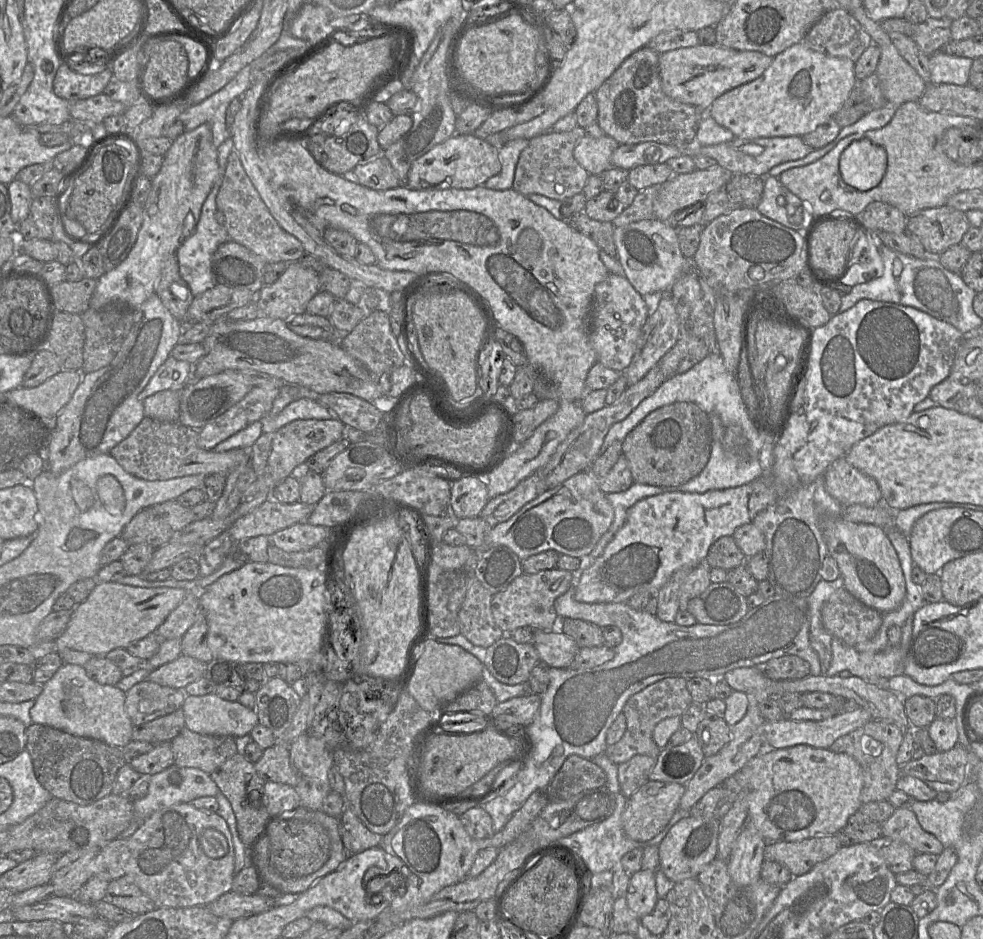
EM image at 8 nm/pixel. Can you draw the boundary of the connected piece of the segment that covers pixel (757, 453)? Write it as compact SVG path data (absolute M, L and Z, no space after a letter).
M719 352L709 353L706 358L697 363L687 372L666 379L653 394L645 398L624 420L611 426L603 440L600 453L603 453L613 442L623 442L627 434L629 434L638 424L640 424L640 422L642 422L643 419L651 412L676 402L692 402L699 406L710 419L712 425L712 450L707 465L700 474L679 486L651 486L633 483L626 491L606 494L607 499L614 510L614 520L606 533L600 538L592 552L587 557L580 558L583 560L583 566L585 562L593 562L603 553L606 546L611 542L615 534L623 526L626 520L627 511L638 501L666 492L704 493L710 490L735 488L748 484L759 478L762 473L769 473L771 470L774 462L774 446L777 439L767 436L764 433L760 433L755 428L743 401L736 375L727 370L724 360Z

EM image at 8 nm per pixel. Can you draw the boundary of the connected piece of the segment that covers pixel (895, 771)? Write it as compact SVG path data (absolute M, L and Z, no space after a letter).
M872 719L864 726L839 737L829 747L835 753L848 754L860 765L864 778L864 785L861 791L862 804L887 800L893 791L897 790L896 783L900 776L896 757L903 736L904 732L897 726Z

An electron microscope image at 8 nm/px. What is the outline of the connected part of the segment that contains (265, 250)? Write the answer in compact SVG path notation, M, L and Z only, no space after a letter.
M234 149L227 159L223 180L216 196L216 207L224 214L224 226L230 240L263 257L266 263L291 263L299 261L306 254L301 241L285 231L272 216L246 174L238 153Z

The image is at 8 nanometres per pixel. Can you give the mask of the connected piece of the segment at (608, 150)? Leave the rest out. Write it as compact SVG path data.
M584 135L577 142L573 155L581 167L589 174L600 175L612 166L612 154L619 144L611 137L603 135L591 138Z

